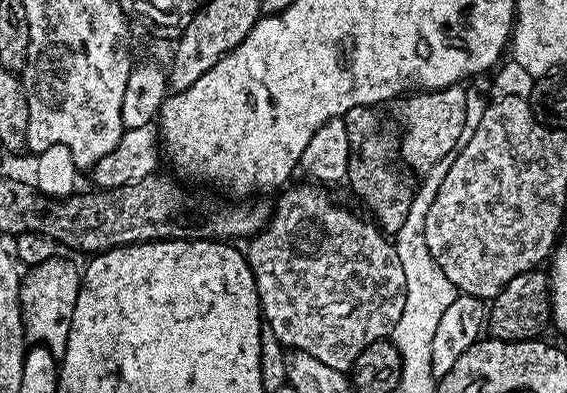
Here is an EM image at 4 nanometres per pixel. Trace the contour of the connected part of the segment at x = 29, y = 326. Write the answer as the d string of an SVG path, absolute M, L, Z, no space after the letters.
M53 257L36 266L29 266L20 284L20 308L24 314L24 333L33 344L43 345L58 361L64 358L66 345L70 337L70 325L74 317L74 305L78 301L81 268L75 267L68 259Z

